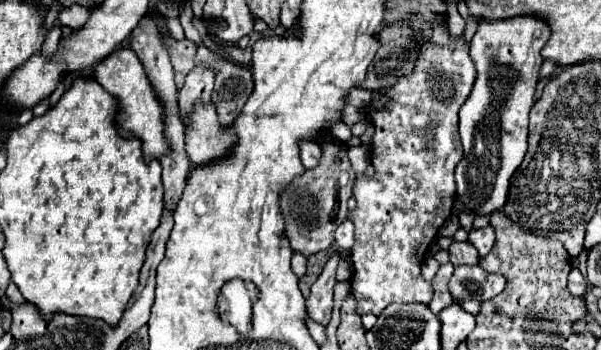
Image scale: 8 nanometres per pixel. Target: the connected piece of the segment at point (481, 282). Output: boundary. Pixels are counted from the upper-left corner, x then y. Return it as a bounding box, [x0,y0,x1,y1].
[449,265,505,301]

